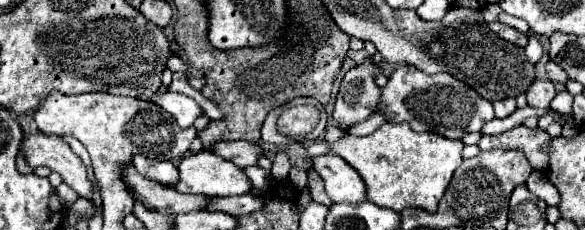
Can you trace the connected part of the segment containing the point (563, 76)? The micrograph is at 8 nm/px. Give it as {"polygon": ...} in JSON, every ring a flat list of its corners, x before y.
{"polygon":[[548,62,548,64,546,64,546,74,548,74,548,78,550,78,552,82,566,84,566,80,568,80,568,74,566,74,560,66,556,66,554,62]]}

